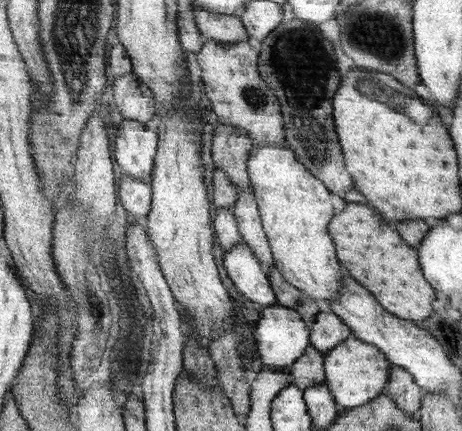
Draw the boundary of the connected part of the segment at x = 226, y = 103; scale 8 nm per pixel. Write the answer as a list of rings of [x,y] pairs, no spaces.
[[[212,39],[205,41],[197,52],[197,62],[202,70],[205,94],[211,101],[213,112],[218,116],[218,122],[246,130],[246,134],[253,138],[255,148],[270,143],[288,147],[282,107],[261,74],[261,51],[254,50],[247,41],[234,44]]]

